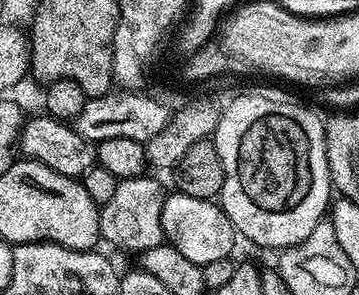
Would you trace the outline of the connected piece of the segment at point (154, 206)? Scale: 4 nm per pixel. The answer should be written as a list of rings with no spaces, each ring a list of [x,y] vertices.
[[[142,175],[126,181],[118,181],[111,200],[106,205],[100,206],[102,238],[105,241],[109,240],[115,248],[126,249],[129,253],[137,253],[136,255],[143,255],[165,241],[163,203],[167,196],[167,189],[149,176]]]

